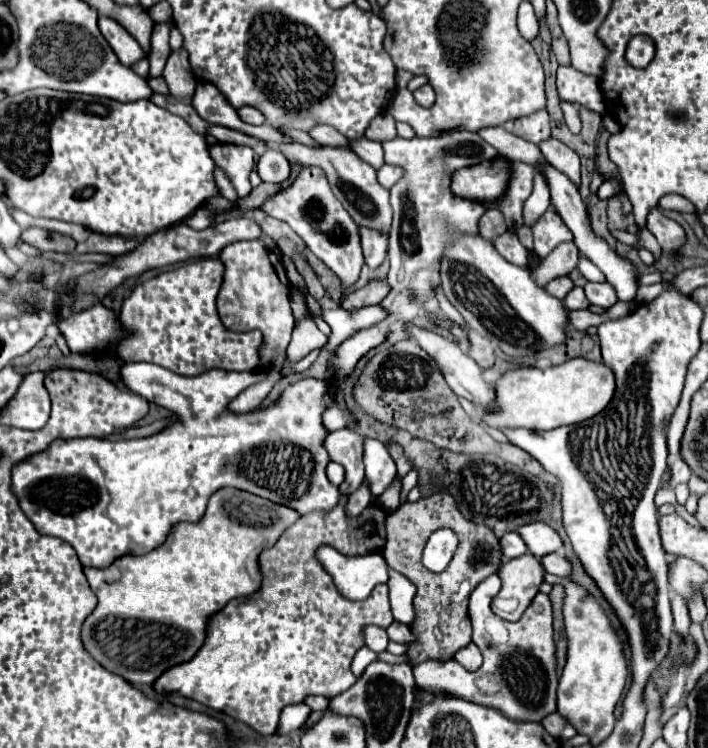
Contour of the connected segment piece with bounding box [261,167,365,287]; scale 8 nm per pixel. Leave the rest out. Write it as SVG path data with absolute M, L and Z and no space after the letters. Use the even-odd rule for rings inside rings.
M319 167L303 169L291 189L275 195L273 199L265 201L261 205L263 211L269 215L289 223L289 227L305 241L305 245L349 287L357 281L357 275L361 273L361 267L365 263L363 251L361 251L361 237L359 227L351 219L351 215L343 209L343 205L337 201L337 197L331 191L331 185L327 181L327 175Z

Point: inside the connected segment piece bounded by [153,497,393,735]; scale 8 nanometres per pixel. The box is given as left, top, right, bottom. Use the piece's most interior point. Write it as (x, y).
(295, 636)

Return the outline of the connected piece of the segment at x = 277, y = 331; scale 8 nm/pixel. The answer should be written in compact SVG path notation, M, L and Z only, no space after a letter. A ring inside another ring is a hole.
M237 241L219 253L225 265L225 289L219 291L217 309L229 311L229 319L249 319L263 333L259 359L265 371L281 371L285 349L291 341L293 313L289 307L289 279L279 265L279 259L261 241Z

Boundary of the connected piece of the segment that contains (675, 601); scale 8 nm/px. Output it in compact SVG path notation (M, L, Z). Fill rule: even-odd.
M673 595L671 605L673 605L675 631L677 631L679 637L685 639L685 637L689 637L689 625L691 625L691 619L689 619L689 613L687 613L687 605L685 605L685 601L679 595Z

